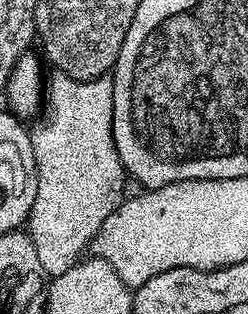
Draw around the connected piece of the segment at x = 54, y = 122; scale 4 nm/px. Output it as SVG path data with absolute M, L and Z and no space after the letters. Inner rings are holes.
M52 72L45 85L46 113L47 122L36 120L35 129L33 125L30 130L37 167L37 199L33 199L25 232L37 251L37 259L41 259L44 274L54 279L65 275L69 267L80 261L94 242L97 231L101 231L101 223L125 200L125 170L113 143L113 76L78 81L64 73Z

